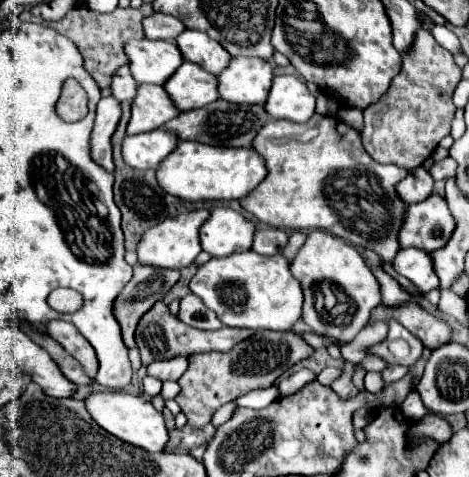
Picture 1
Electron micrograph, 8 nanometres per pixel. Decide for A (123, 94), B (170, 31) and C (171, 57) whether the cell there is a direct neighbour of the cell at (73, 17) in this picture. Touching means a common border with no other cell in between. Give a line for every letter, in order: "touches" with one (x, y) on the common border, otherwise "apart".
A: touches (115, 72)
B: touches (141, 23)
C: touches (123, 47)

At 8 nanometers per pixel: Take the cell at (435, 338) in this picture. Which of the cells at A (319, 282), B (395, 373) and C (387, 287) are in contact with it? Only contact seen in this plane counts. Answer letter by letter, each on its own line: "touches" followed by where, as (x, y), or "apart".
A: touches (371, 310)
B: apart
C: touches (395, 305)

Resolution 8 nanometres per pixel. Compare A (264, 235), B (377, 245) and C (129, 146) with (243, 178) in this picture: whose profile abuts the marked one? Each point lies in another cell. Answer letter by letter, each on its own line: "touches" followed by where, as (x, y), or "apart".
A: apart
B: touches (263, 178)
C: touches (167, 156)

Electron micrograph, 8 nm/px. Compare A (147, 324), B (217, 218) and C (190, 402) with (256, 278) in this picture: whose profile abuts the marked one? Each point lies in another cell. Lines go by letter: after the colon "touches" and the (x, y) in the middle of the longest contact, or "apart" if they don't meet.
A: touches (240, 327)
B: touches (231, 254)
C: touches (273, 330)

